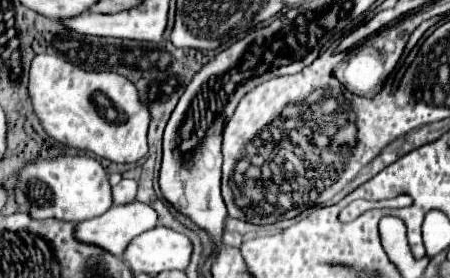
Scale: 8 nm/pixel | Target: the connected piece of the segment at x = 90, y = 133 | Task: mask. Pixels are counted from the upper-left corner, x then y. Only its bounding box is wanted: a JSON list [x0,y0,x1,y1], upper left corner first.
[28,54,150,164]

